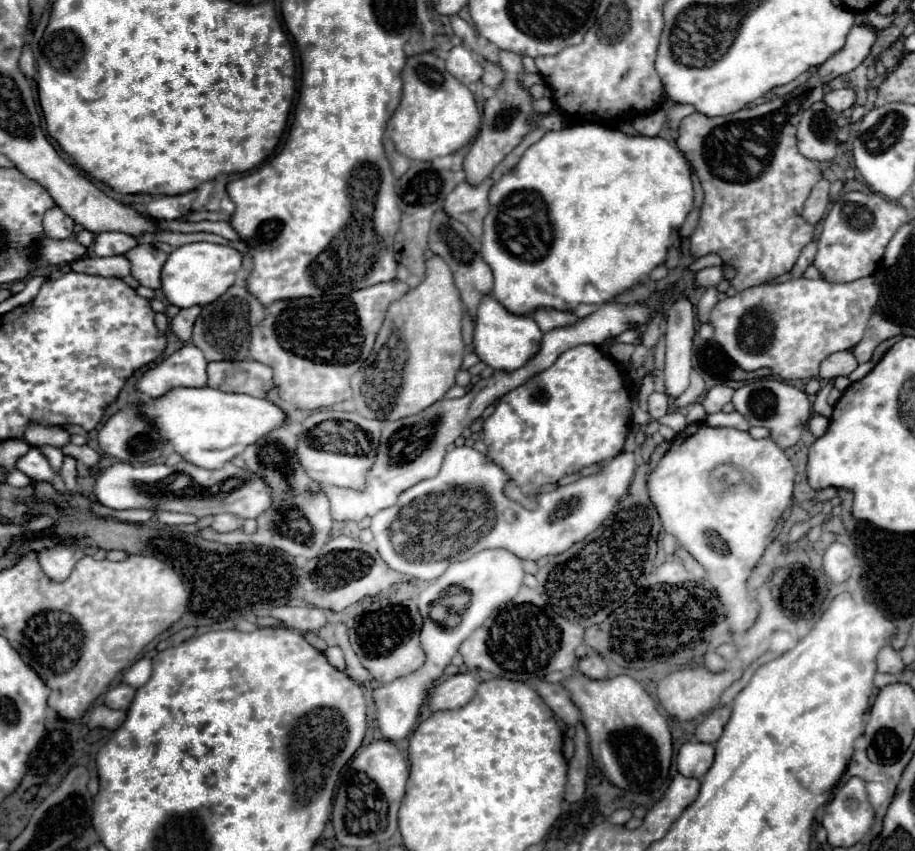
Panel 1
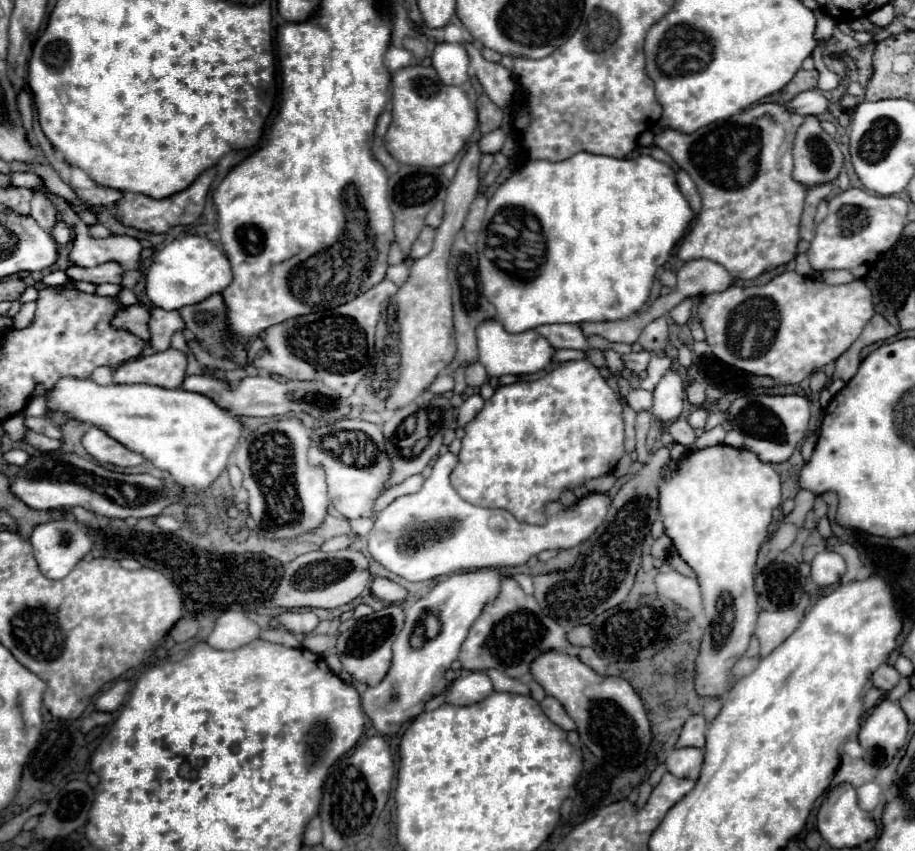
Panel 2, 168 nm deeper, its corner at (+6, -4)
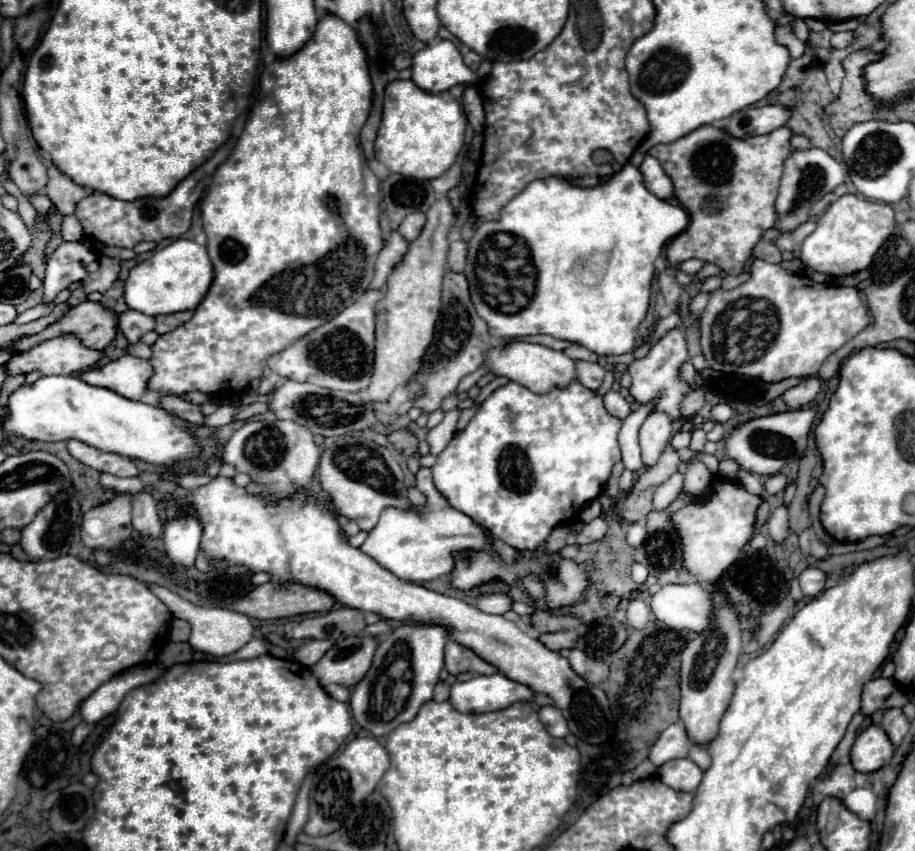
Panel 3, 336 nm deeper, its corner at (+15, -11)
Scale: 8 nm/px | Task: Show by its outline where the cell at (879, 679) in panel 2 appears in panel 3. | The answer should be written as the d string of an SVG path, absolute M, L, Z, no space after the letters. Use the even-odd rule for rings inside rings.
M874 678L866 682L862 692L862 714L866 716L874 714L894 690L898 690L898 686L894 680L888 680L888 678Z

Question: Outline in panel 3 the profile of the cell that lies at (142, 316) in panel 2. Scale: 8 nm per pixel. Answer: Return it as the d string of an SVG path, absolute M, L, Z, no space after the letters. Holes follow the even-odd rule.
M84 300L84 302L80 302L78 306L68 308L60 320L56 320L54 324L50 324L50 326L44 328L42 332L20 336L18 340L14 340L14 342L12 342L10 346L6 346L4 350L8 350L8 352L24 352L24 350L30 350L32 346L36 346L36 344L48 340L48 338L56 338L56 336L62 336L62 334L76 334L76 336L84 342L84 346L96 348L96 350L104 350L108 344L114 342L116 332L118 332L118 324L120 324L120 314L118 314L118 312L108 310L108 308L104 308L102 304L98 304L98 302Z

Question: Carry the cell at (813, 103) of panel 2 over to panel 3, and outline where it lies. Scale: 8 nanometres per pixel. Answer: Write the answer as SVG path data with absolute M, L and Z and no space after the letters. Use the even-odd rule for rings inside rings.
M782 104L764 106L764 108L746 108L732 114L726 122L726 130L732 136L754 136L768 134L780 126L784 126L792 116L792 110Z

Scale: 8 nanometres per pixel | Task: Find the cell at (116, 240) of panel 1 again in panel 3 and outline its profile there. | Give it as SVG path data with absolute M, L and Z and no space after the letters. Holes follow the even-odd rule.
M66 216L62 220L62 236L64 240L72 240L72 242L80 242L84 238L84 230L76 216Z

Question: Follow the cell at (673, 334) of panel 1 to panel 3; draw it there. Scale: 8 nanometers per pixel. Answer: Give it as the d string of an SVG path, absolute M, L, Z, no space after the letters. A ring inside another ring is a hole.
M650 412L640 428L640 448L644 466L654 466L658 456L668 448L670 438L674 434L674 420L670 420L664 412Z

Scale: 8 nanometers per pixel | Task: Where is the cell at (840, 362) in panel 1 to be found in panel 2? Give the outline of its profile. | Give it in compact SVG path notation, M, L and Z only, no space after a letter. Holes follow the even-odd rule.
M815 371L809 379L811 379L811 383L809 383L809 389L811 389L811 391L821 391L821 389L825 389L827 383L829 383L829 379L827 379L827 375L825 375L823 371Z

